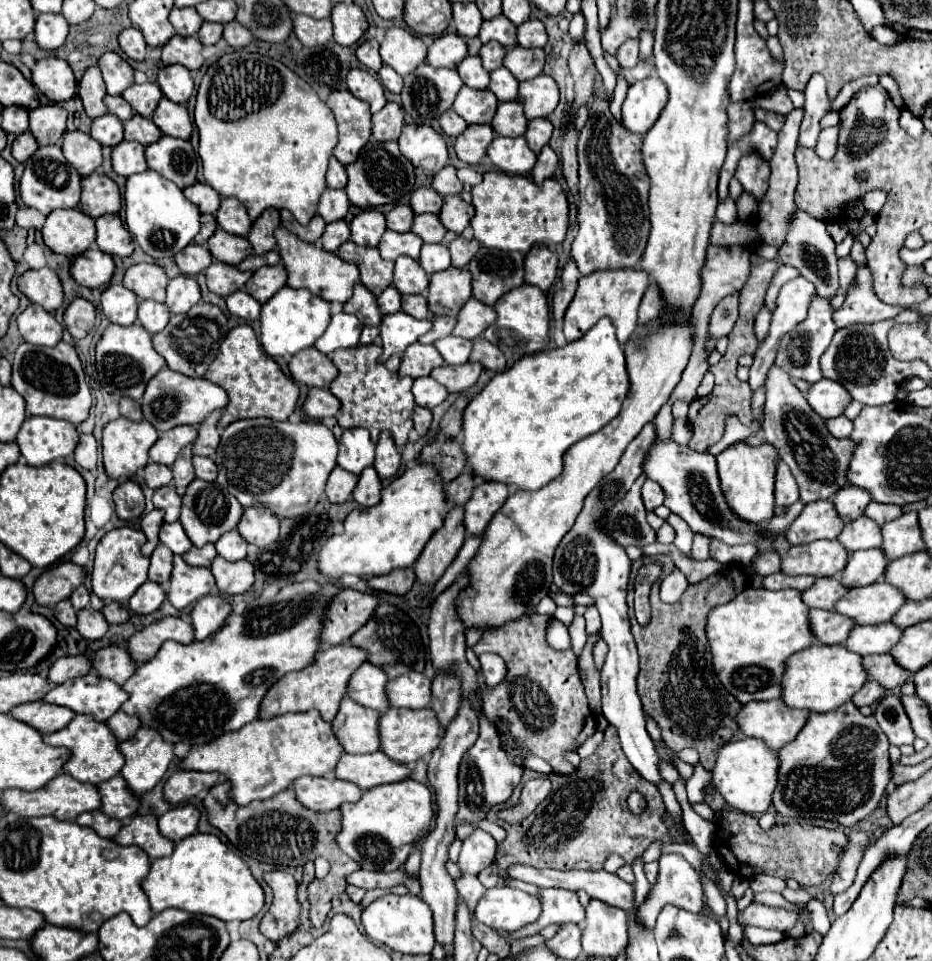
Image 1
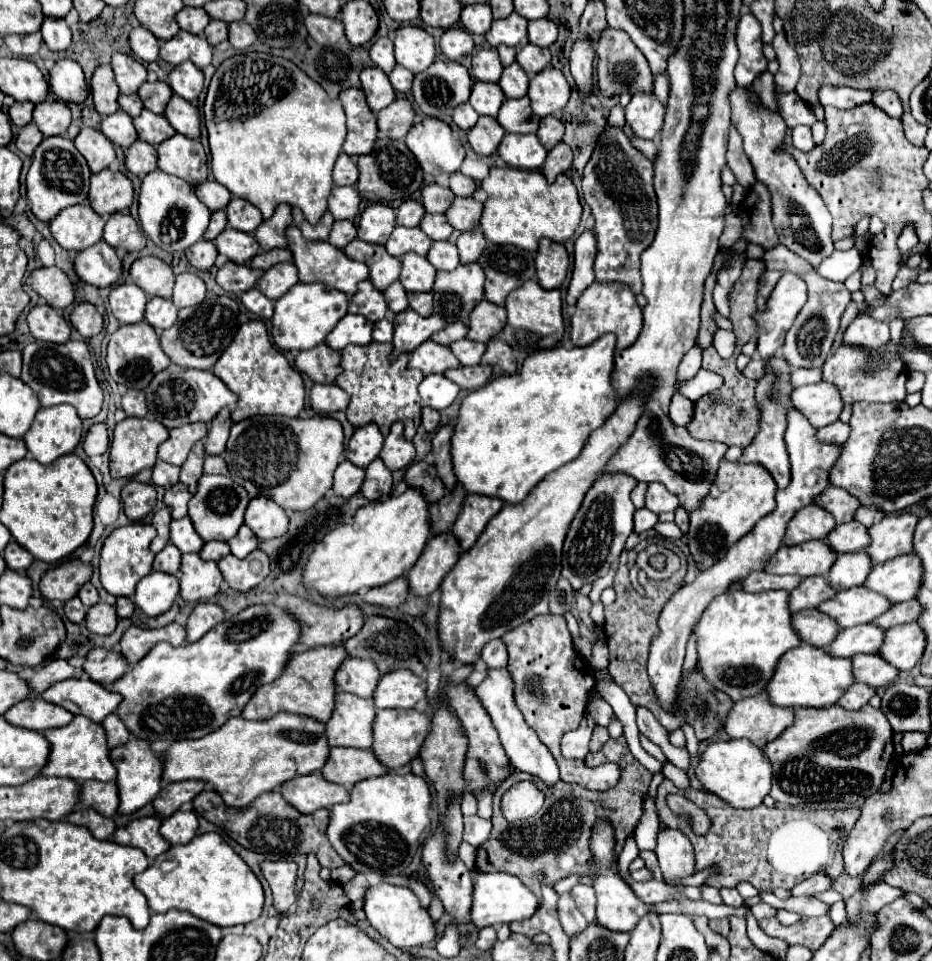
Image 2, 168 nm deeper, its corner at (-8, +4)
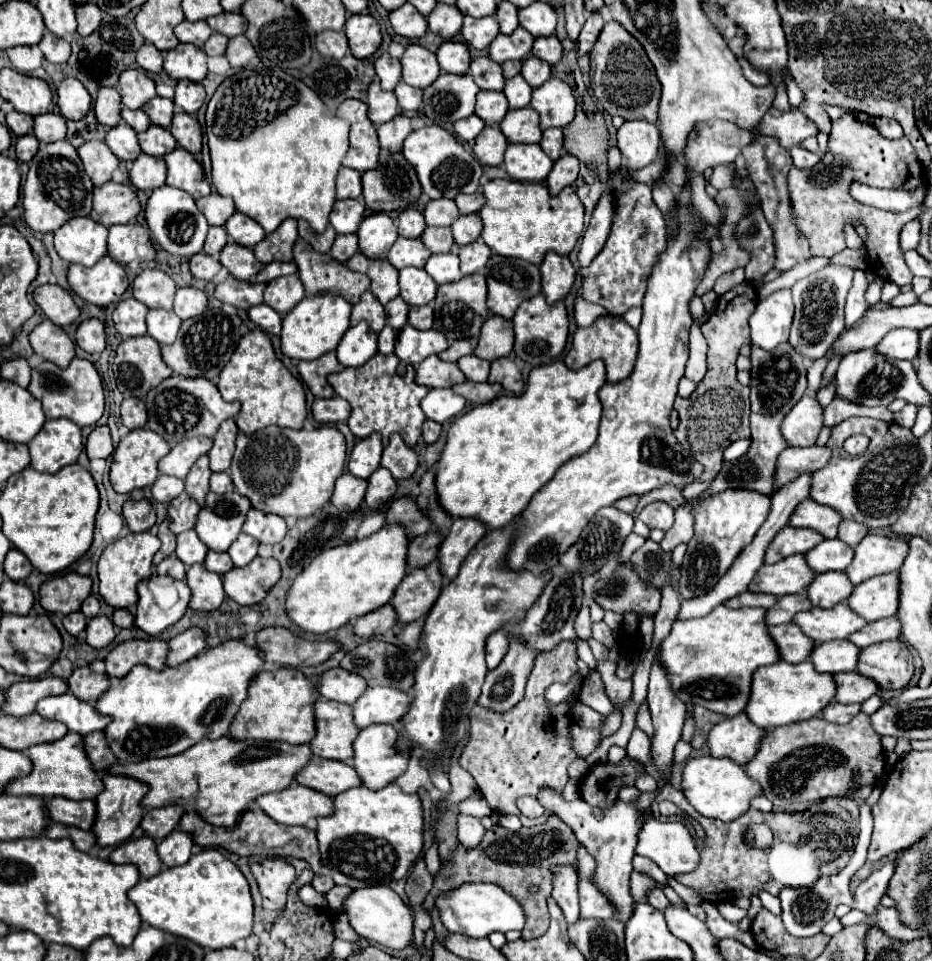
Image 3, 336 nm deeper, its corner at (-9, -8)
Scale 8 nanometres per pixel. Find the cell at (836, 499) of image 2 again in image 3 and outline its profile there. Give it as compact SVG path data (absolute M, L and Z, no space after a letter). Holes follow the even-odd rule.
M812 499L802 501L802 505L798 505L794 511L794 517L790 517L792 527L808 527L820 531L826 539L834 539L838 535L840 521L842 515L836 509L830 509L828 505L816 505Z

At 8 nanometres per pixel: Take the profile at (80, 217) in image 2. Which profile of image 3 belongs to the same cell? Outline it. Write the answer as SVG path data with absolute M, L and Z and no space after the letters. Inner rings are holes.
M74 217L54 233L56 253L68 263L82 263L92 267L106 255L108 229L90 217Z

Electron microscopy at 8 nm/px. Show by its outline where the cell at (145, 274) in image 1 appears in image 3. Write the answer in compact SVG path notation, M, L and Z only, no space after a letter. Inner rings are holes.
M144 269L132 283L134 297L150 309L172 309L176 285L170 275L160 269Z

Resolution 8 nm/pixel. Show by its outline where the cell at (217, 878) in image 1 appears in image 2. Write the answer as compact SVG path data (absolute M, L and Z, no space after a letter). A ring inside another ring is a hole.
M219 833L197 835L187 845L171 847L149 869L135 875L133 885L147 897L151 911L187 911L221 929L251 923L263 909L263 887L259 879Z

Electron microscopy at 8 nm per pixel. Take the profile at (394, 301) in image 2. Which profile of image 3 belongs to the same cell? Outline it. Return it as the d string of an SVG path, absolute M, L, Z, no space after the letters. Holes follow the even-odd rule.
M400 295L386 305L386 313L388 313L388 325L392 325L394 329L402 329L402 325L406 325L408 321L408 305Z

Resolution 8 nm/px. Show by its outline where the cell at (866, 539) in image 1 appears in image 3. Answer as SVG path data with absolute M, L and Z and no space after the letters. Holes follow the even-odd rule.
M824 539L820 545L816 545L812 551L806 553L808 565L816 573L842 571L850 565L852 557L854 557L854 549L838 539Z

